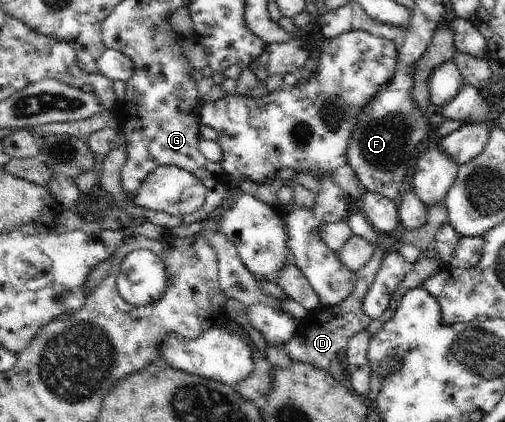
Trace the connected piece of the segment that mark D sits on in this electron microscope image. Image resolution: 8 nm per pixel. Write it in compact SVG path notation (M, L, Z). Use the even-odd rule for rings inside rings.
M349 210L346 218L351 232L360 236L365 241L373 245L373 259L369 260L356 275L356 284L352 294L335 307L320 307L317 311L308 313L296 327L293 337L286 343L287 353L295 362L311 364L316 368L327 370L338 382L346 382L347 371L345 370L344 358L349 340L358 333L365 331L371 323L361 309L362 297L367 293L367 289L374 282L375 274L387 254L379 243L379 234L368 223L367 219L359 211Z

